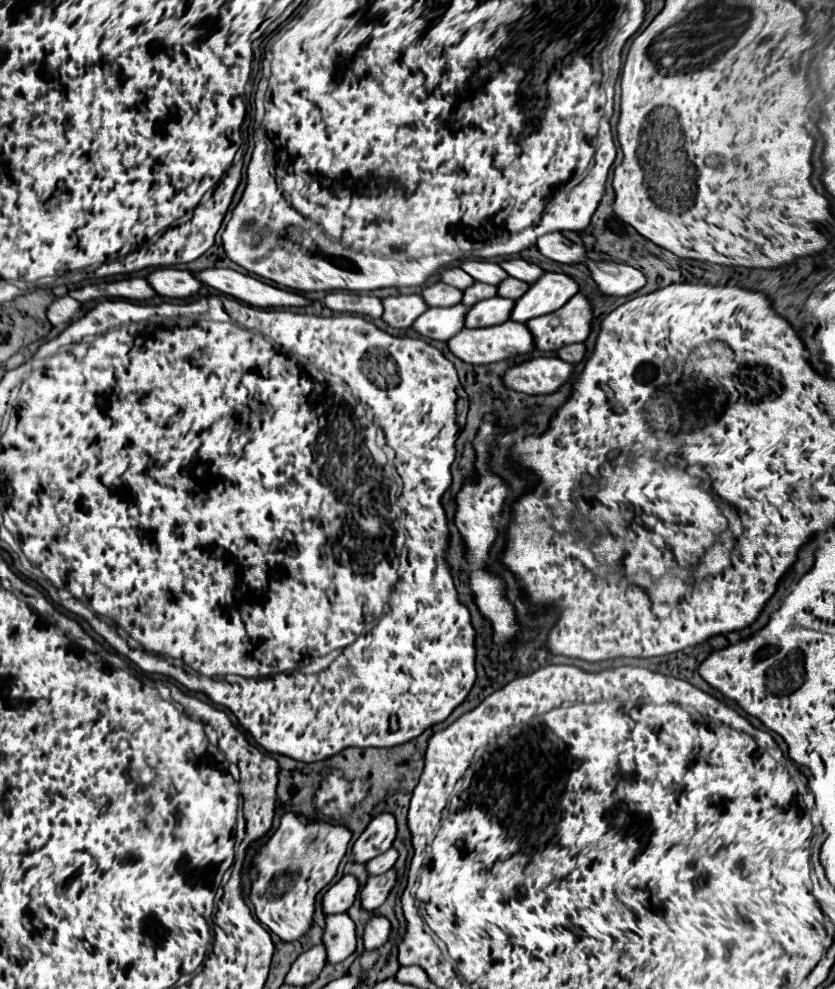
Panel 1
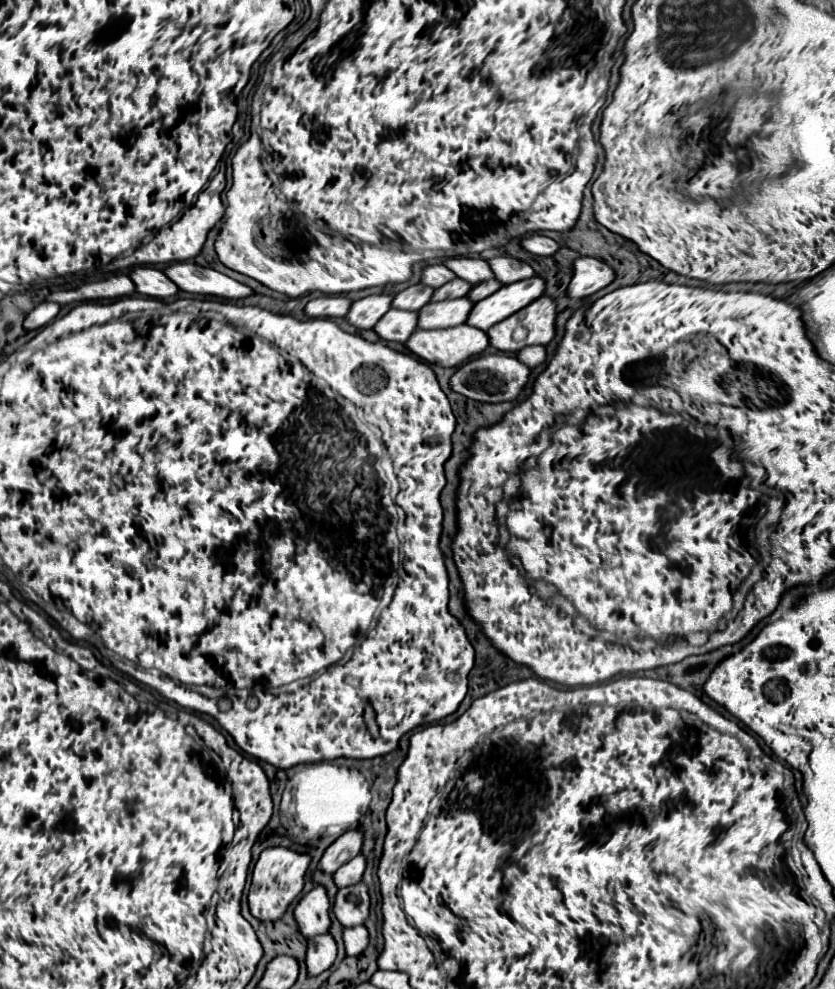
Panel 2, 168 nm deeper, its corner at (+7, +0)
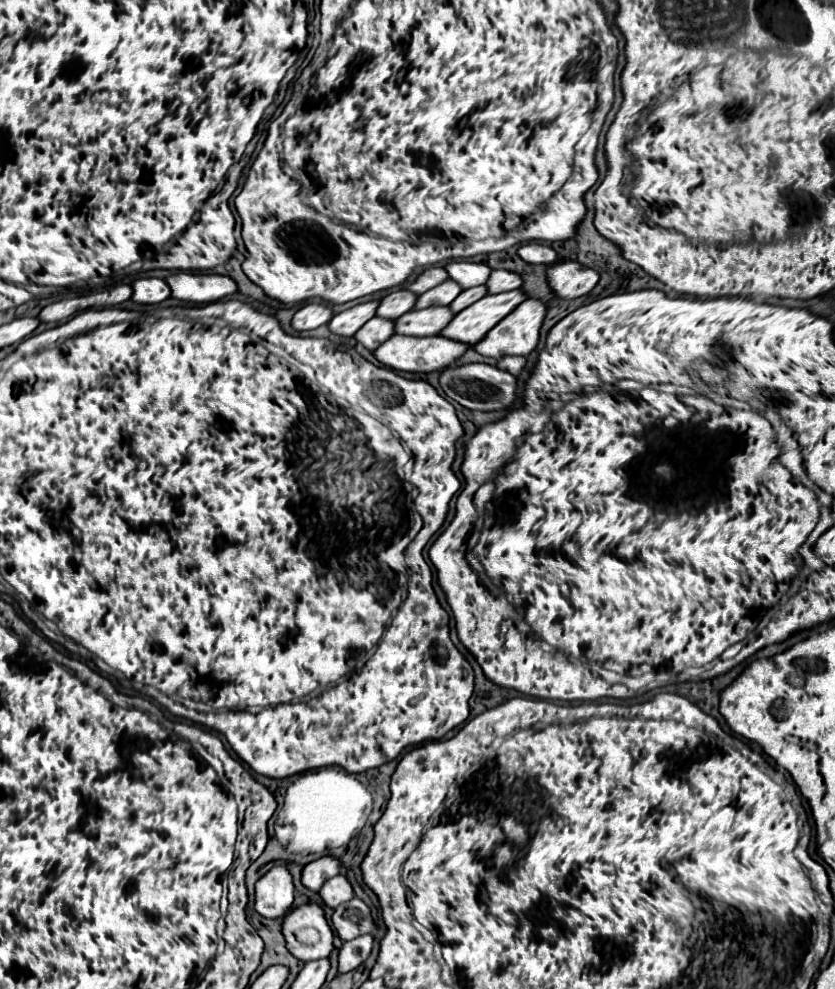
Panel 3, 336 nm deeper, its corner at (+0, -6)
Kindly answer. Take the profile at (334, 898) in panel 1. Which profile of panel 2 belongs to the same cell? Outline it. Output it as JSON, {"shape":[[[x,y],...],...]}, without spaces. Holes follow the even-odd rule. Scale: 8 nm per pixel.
{"shape":[[[314,886],[294,908],[294,920],[298,932],[310,940],[314,936],[326,934],[330,928],[330,900],[322,886]]]}

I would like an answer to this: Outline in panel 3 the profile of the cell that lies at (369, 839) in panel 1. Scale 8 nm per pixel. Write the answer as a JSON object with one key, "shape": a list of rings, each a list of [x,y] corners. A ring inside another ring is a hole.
{"shape":[[[323,856],[311,864],[307,864],[303,868],[303,884],[309,888],[309,890],[321,890],[321,886],[325,884],[325,880],[337,876],[343,872],[343,866],[341,866],[341,858],[337,856]]]}

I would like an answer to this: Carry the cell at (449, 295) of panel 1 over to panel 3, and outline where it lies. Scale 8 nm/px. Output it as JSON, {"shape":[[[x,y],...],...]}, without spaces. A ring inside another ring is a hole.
{"shape":[[[397,290],[389,296],[385,296],[381,300],[381,306],[377,308],[377,316],[381,318],[391,318],[391,320],[397,320],[401,314],[407,314],[409,310],[415,308],[417,304],[417,294],[413,294],[411,290]]]}

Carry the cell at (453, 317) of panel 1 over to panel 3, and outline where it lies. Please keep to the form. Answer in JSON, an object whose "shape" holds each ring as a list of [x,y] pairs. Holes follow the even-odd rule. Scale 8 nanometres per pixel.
{"shape":[[[371,318],[357,334],[357,342],[361,342],[369,350],[377,350],[383,342],[387,342],[395,334],[395,322],[387,318]]]}

